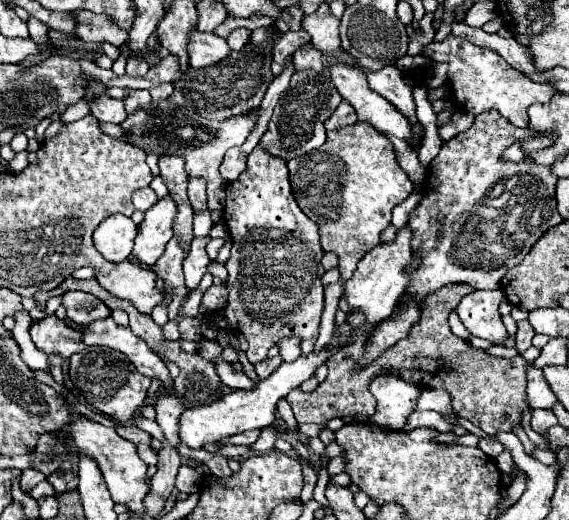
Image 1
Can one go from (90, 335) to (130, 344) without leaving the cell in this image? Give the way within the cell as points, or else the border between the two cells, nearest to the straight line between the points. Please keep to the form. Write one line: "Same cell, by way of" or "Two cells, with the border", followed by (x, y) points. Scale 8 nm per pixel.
Same cell, by way of (110, 339)

